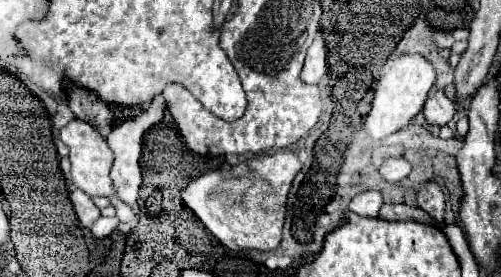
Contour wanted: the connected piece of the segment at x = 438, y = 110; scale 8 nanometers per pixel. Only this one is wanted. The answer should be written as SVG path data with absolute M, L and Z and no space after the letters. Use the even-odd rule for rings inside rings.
M434 91L434 93L428 97L422 113L424 113L424 119L426 119L428 125L438 125L438 127L442 127L442 125L446 125L448 121L452 121L452 117L454 117L454 113L456 113L456 107L454 107L454 103L444 95L444 91Z

